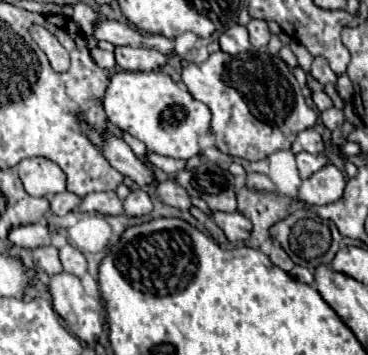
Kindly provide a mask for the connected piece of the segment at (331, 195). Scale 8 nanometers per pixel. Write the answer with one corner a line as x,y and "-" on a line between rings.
333,164
323,166
311,178
305,178
299,188
299,200
309,206
325,206
337,202
345,190
345,176

